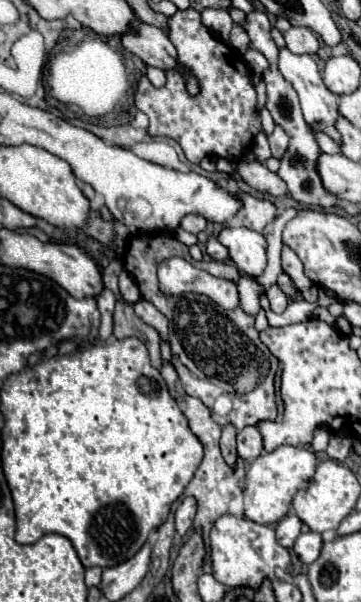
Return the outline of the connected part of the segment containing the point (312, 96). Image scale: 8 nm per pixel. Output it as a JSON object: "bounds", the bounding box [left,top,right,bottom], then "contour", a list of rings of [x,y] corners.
{"bounds":[278,47,338,139],"contour":[[[286,47],[280,49],[278,55],[278,69],[282,73],[282,77],[286,81],[292,83],[292,87],[296,89],[298,97],[300,97],[300,105],[304,111],[304,119],[310,127],[322,127],[322,131],[326,131],[328,135],[334,135],[334,139],[338,139],[338,131],[334,131],[334,119],[338,117],[338,107],[336,107],[336,95],[328,91],[328,87],[322,81],[322,75],[318,71],[316,61],[312,59],[312,55],[294,55],[290,53]]]}

